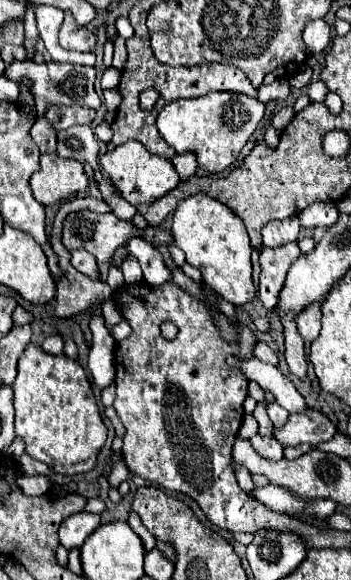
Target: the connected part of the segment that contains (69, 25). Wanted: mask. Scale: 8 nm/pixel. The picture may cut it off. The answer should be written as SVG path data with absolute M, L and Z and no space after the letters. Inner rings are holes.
M74 17L64 19L60 27L60 47L68 51L94 51L96 49L96 35L86 27L78 27Z

